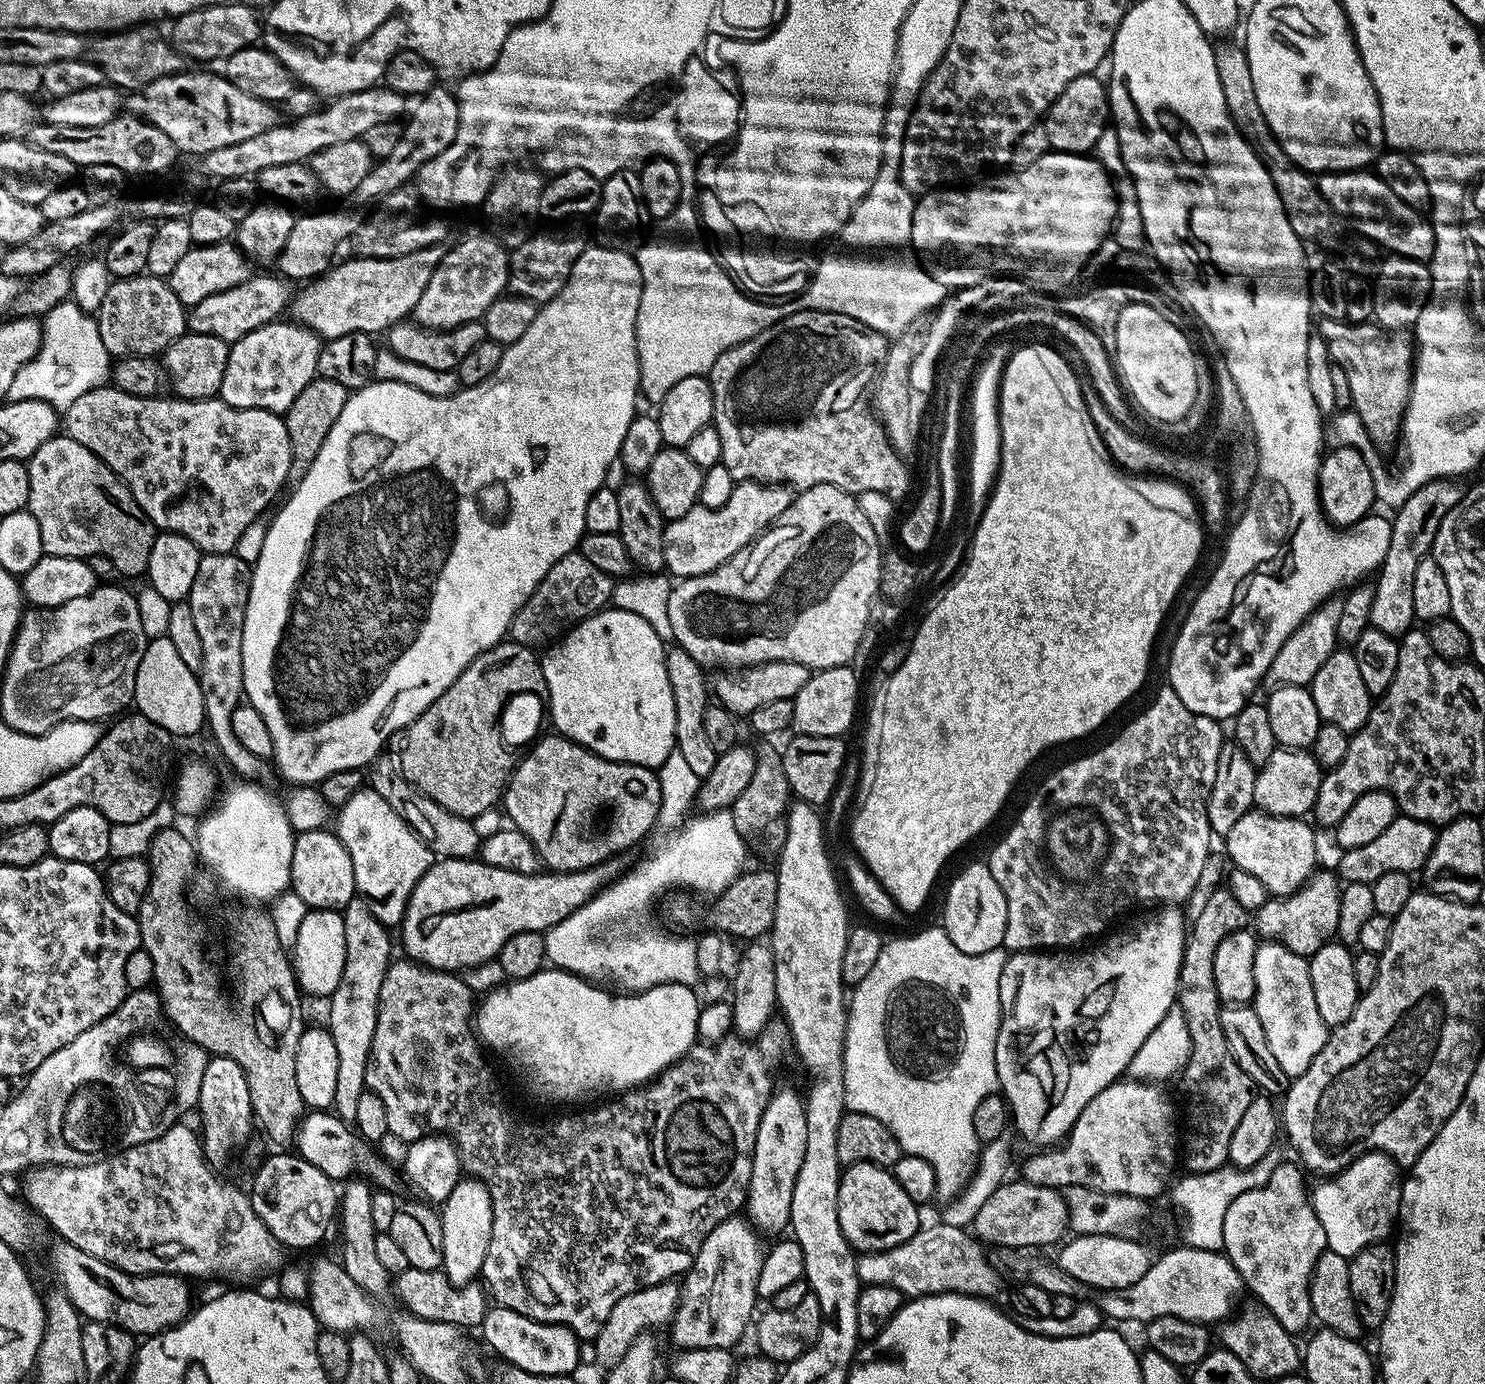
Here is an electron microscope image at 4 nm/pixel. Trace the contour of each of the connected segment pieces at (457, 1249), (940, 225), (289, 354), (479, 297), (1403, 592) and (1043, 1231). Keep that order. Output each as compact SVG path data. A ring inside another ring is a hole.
M462 1178L454 1190L450 1190L450 1198L444 1200L439 1214L442 1222L442 1270L455 1288L461 1288L480 1276L482 1262L486 1262L486 1250L490 1250L490 1230L494 1226L490 1190L481 1180Z
M1050 151L1038 158L1034 166L1009 173L981 188L952 186L944 191L923 193L916 200L910 244L924 256L940 256L936 264L927 265L926 271L942 282L945 289L968 288L989 274L1015 274L1029 281L1041 280L1044 284L1068 284L1076 275L1081 275L1094 250L1109 239L1116 223L1118 201L1113 177L1099 160L1088 154ZM955 252L960 256L972 256L972 268L948 268L948 259Z
M284 323L267 324L233 342L228 349L219 399L235 408L257 408L284 414L298 394L318 376L320 337L301 324Z
M468 236L461 244L449 247L434 274L430 274L430 282L426 282L411 319L422 328L437 330L477 323L488 307L505 295L509 259L509 249L504 249L492 236Z
M1455 479L1435 480L1414 490L1414 494L1410 494L1410 498L1406 498L1406 502L1395 509L1391 517L1390 550L1386 550L1384 563L1380 565L1375 577L1374 606L1370 606L1370 625L1382 630L1382 634L1399 638L1413 627L1416 620L1414 577L1418 562L1429 556L1442 518L1446 518L1448 511L1462 499L1462 491L1456 484L1459 483Z
M1016 1178L1009 1184L998 1184L994 1194L974 1216L970 1228L977 1240L988 1246L997 1244L1000 1250L1042 1250L1038 1248L1047 1244L1059 1245L1069 1235L1068 1207L1061 1189L1034 1186L1023 1178Z

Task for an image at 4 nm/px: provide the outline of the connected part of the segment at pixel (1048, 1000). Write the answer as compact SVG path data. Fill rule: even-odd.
M1164 906L1153 912L1156 912L1153 916L1148 916L1145 920L1140 920L1137 924L1122 929L1121 932L1113 931L1111 934L1105 935L1099 942L1091 945L1093 948L1089 952L1080 952L1084 950L1037 950L1013 952L1005 959L1002 966L1002 978L998 982L1001 1017L996 1039L996 1079L999 1091L1008 1106L1010 1124L1015 1135L1017 1137L1020 1135L1026 1143L1033 1144L1033 1149L1044 1150L1049 1146L1059 1145L1075 1129L1078 1114L1082 1114L1082 1110L1086 1110L1086 1106L1090 1106L1090 1102L1094 1098L1098 1098L1098 1094L1102 1094L1102 1090L1106 1090L1106 1086L1115 1084L1127 1073L1130 1062L1134 1058L1134 1054L1138 1054L1142 1042L1146 1042L1146 1038L1150 1038L1154 1026L1158 1026L1158 1022L1162 1022L1162 1018L1166 1018L1166 1014L1177 1003L1182 954L1184 953L1184 943L1188 940L1186 916L1176 906Z

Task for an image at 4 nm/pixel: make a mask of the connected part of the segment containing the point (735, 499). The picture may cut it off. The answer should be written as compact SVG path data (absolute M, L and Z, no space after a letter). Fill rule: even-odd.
M741 480L736 489L726 498L726 506L721 508L701 508L695 506L677 520L669 520L664 526L664 567L676 578L710 574L718 566L722 566L738 550L747 548L761 532L772 527L780 519L780 515L792 505L794 492L783 484L760 484L756 480Z

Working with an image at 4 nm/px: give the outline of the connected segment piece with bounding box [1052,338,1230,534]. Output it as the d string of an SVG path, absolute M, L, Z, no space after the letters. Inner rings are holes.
M1059 338L1053 339L1053 341L1052 348L1057 352L1056 356L1064 360L1067 366L1070 366L1070 370L1073 371L1074 377L1077 379L1078 386L1081 387L1082 398L1085 400L1085 406L1088 412L1086 415L1087 419L1090 420L1096 416L1096 420L1091 423L1091 427L1100 424L1096 429L1098 436L1101 442L1104 443L1106 450L1112 456L1112 463L1116 465L1117 469L1123 470L1125 473L1134 472L1134 474L1146 473L1149 469L1171 472L1172 475L1180 477L1180 481L1192 483L1189 491L1196 488L1197 495L1205 502L1204 509L1208 514L1208 521L1205 524L1205 528L1212 534L1220 531L1223 533L1226 525L1229 523L1228 513L1230 513L1230 510L1223 503L1223 491L1220 489L1219 477L1207 465L1196 464L1195 461L1181 459L1180 456L1156 453L1151 439L1143 440L1142 437L1135 436L1135 431L1132 428L1122 426L1122 422L1118 422L1118 418L1114 418L1114 414L1110 414L1110 410L1106 410L1102 398L1098 398L1098 390L1094 390L1094 378L1090 378L1090 370L1086 370L1086 362L1082 362L1082 354L1078 354L1078 350L1074 350L1074 346L1070 346L1070 342Z

